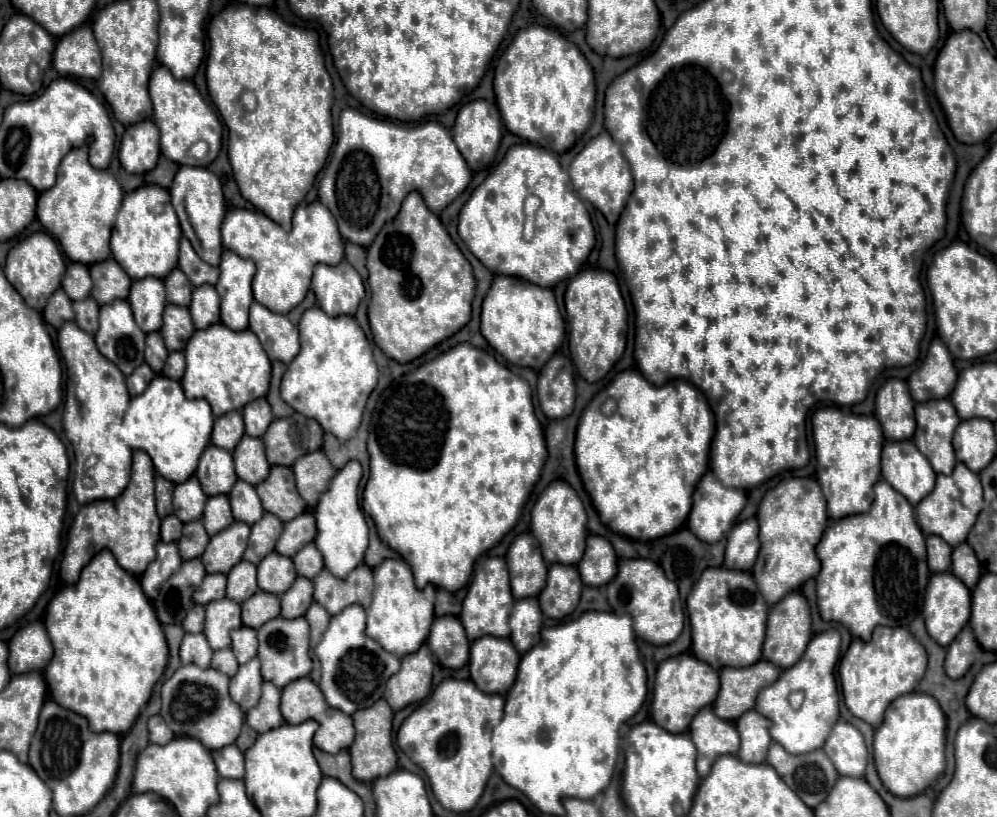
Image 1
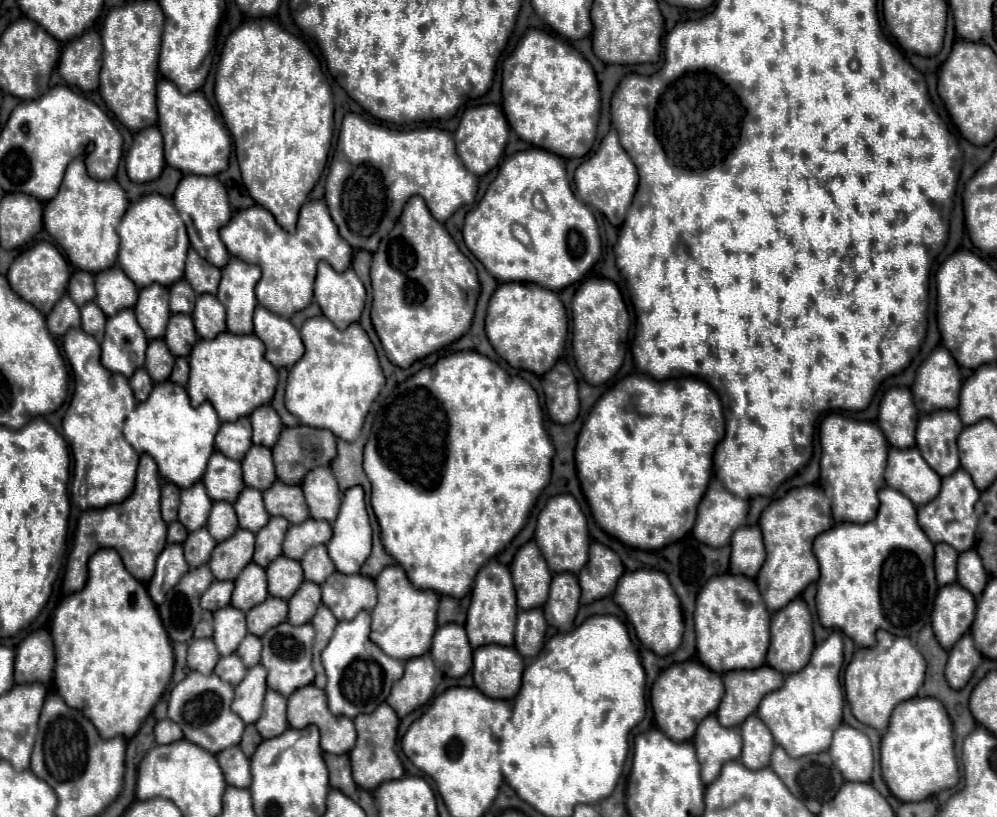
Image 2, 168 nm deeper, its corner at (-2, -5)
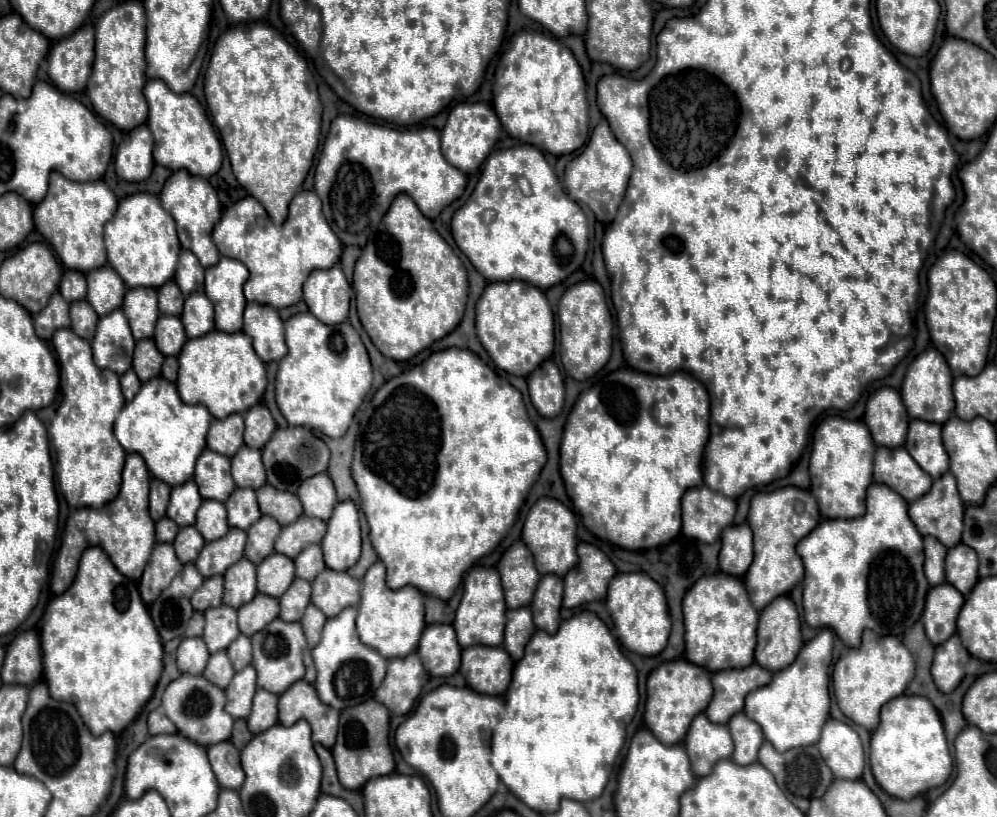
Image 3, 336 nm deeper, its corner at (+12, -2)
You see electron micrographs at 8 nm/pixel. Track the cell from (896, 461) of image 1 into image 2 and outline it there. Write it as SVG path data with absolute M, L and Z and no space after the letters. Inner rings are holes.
M888 444L887 465L878 491L890 486L908 496L916 506L928 504L940 492L940 476L924 464L918 448L894 448Z

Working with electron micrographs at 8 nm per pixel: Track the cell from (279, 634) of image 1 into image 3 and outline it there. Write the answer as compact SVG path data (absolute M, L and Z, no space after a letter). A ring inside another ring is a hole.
M274 619L266 629L254 633L252 637L254 649L254 669L258 673L258 687L270 693L284 693L294 681L304 677L304 663L302 663L302 647L306 647L306 637L300 623L286 623L282 619Z

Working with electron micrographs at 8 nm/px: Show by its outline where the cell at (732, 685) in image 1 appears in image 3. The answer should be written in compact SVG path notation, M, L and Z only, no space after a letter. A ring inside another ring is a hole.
M758 663L744 669L724 669L712 675L714 697L706 709L706 717L714 723L728 723L734 713L744 709L744 699L750 691L768 685L772 673Z

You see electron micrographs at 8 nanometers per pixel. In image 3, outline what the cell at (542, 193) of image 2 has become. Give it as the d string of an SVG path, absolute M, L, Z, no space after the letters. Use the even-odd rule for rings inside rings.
M518 145L494 151L486 159L482 177L474 193L470 195L466 205L460 207L452 217L452 235L460 251L488 281L520 279L532 283L538 289L548 289L562 283L584 263L589 229L585 212L588 212L590 207L584 205L582 201L568 199L570 195L566 193L562 177L566 165L570 163L569 160L568 162L563 160L566 156L552 156L532 145ZM488 209L490 209L488 219L482 219L482 213Z

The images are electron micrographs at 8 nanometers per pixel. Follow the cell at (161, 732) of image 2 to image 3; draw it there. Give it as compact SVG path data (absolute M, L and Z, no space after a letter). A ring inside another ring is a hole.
M152 711L148 715L148 729L150 729L150 735L158 735L158 733L174 733L176 731L176 725L160 711Z

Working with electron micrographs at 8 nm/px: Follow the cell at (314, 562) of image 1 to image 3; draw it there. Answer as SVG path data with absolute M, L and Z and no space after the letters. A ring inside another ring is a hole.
M308 545L308 547L294 559L294 563L296 563L296 577L306 579L306 581L314 581L314 577L316 577L318 573L322 573L322 569L326 569L320 545Z

